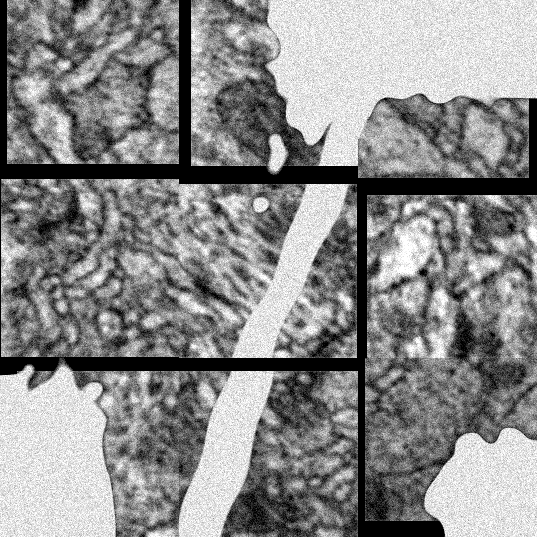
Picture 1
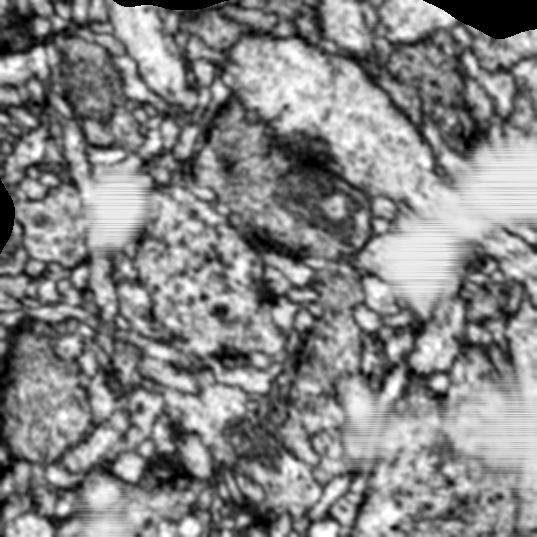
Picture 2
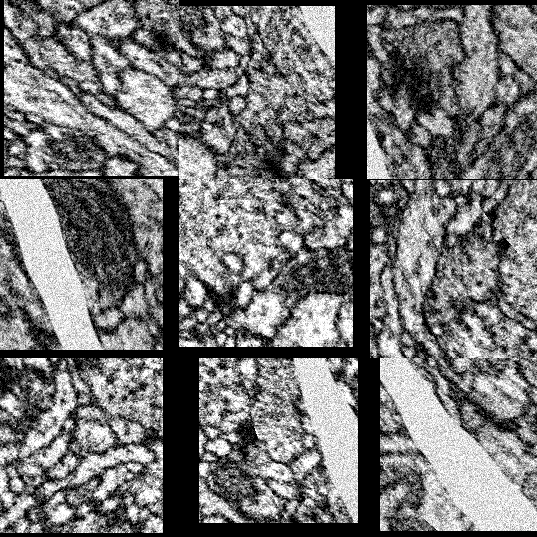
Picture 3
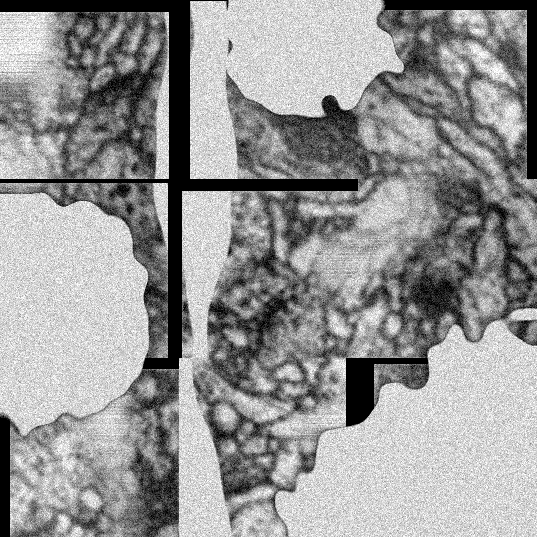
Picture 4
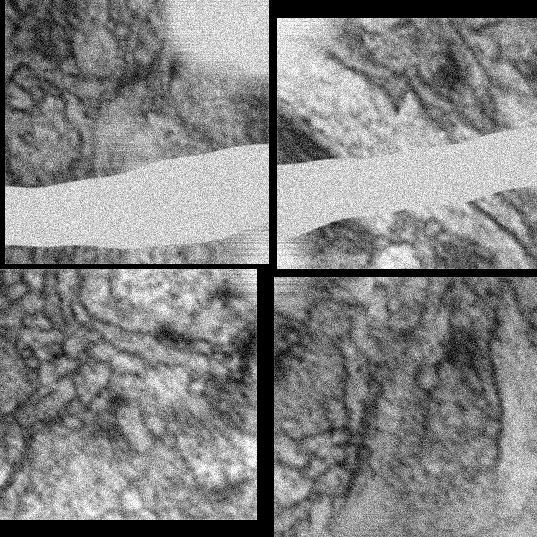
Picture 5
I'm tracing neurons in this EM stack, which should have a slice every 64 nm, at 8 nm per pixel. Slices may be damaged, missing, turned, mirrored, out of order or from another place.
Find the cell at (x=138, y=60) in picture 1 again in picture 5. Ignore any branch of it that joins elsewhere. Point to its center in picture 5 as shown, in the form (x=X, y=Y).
(x=147, y=38)

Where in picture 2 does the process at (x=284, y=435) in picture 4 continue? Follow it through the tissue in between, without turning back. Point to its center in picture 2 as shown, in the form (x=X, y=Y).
(x=344, y=509)

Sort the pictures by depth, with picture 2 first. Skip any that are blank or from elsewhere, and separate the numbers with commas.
2, 5, 4, 3, 1

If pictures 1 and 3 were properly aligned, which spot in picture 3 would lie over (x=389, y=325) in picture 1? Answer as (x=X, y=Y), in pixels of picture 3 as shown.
(x=285, y=387)

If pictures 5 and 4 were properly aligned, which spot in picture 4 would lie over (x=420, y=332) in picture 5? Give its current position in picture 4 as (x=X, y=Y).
(x=394, y=283)

